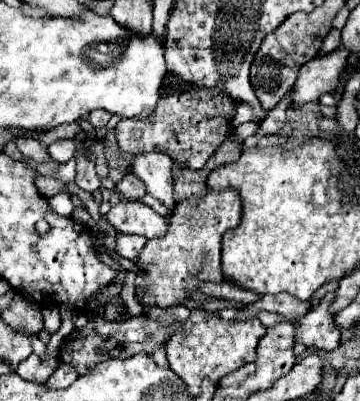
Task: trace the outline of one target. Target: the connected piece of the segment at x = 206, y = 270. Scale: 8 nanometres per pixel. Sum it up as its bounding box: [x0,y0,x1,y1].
[136,189,242,309]

